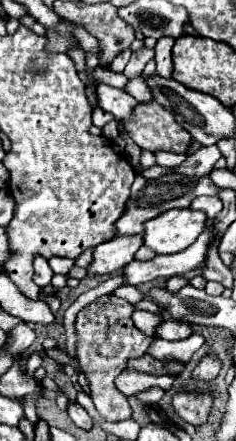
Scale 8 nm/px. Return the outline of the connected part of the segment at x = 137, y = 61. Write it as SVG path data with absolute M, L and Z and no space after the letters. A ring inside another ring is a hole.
M143 47L141 51L135 51L135 53L131 55L131 59L129 59L129 63L127 63L127 67L125 67L123 75L125 75L127 79L141 77L141 73L143 73L143 69L145 69L147 61L149 61L149 59L153 59L153 57L155 57L155 51L153 51L153 49Z

